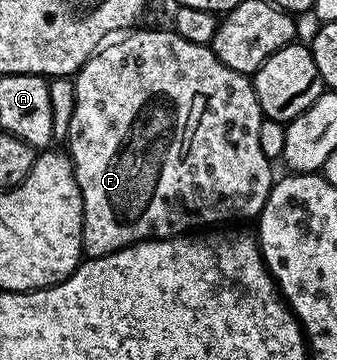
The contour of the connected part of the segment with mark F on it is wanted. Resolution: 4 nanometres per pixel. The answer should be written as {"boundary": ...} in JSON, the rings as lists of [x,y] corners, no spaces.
{"boundary":[[[168,29],[168,31],[139,30],[132,30],[111,41],[116,41],[116,43],[108,42],[100,46],[94,55],[87,58],[83,68],[75,72],[73,76],[75,104],[71,107],[71,120],[67,123],[65,151],[71,156],[71,164],[75,166],[75,180],[81,189],[83,254],[87,259],[100,259],[109,253],[120,251],[123,247],[131,247],[134,243],[144,243],[146,239],[169,239],[194,232],[196,229],[211,229],[216,225],[227,225],[223,223],[229,222],[230,219],[254,220],[261,213],[271,192],[273,163],[265,157],[265,153],[261,153],[261,144],[257,138],[257,132],[261,129],[261,121],[265,116],[255,96],[252,80],[246,75],[229,69],[229,65],[225,65],[211,52],[208,44],[186,40],[174,29]]]}

